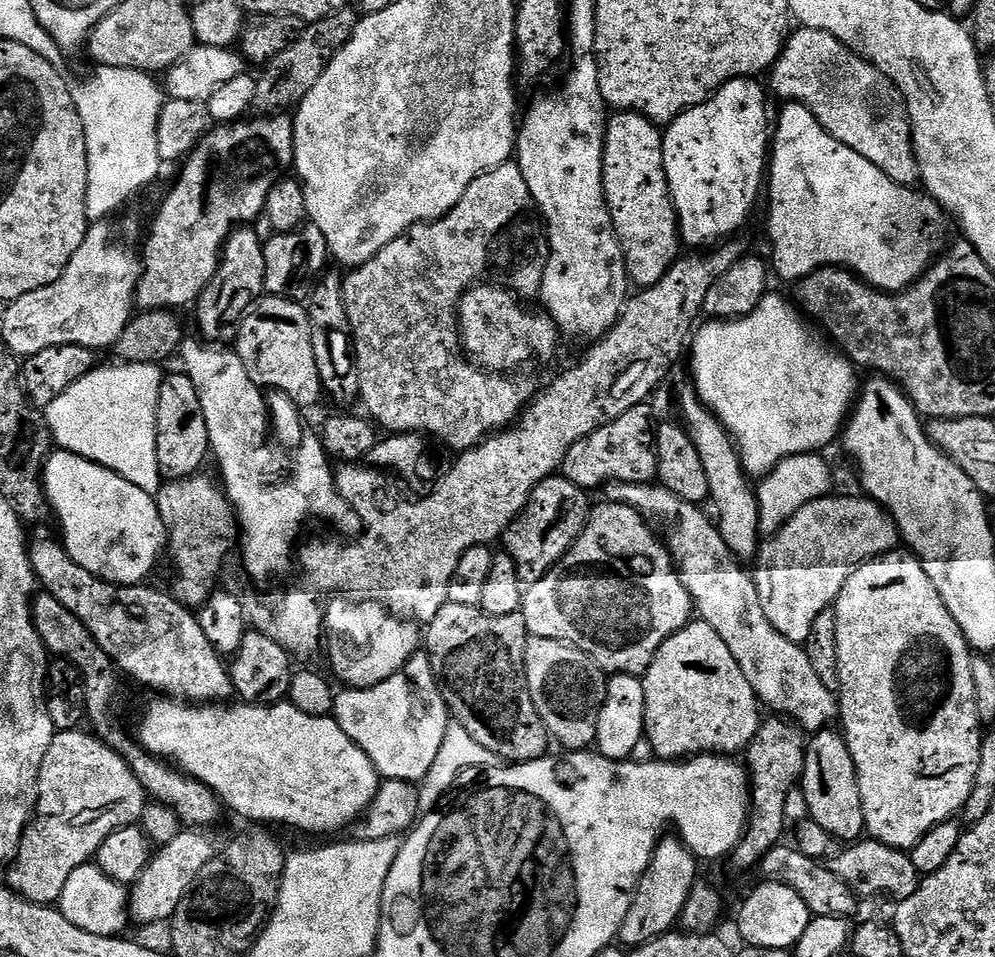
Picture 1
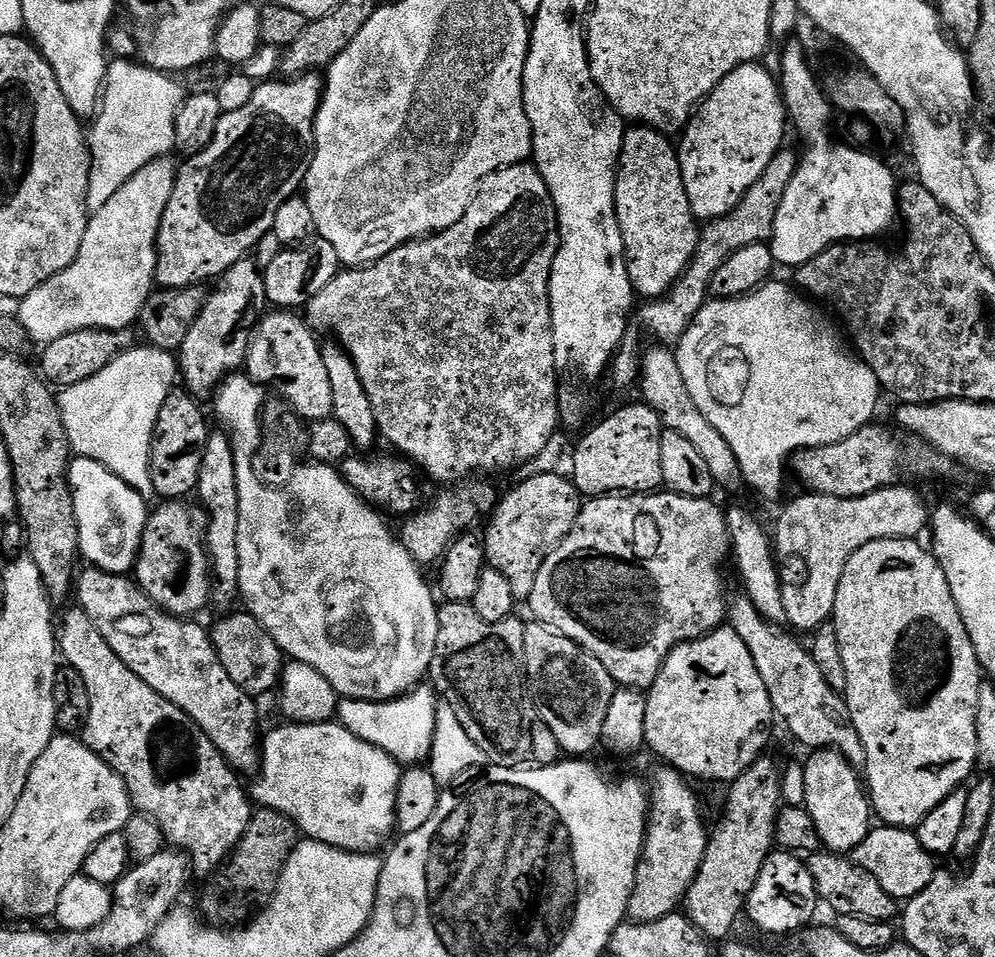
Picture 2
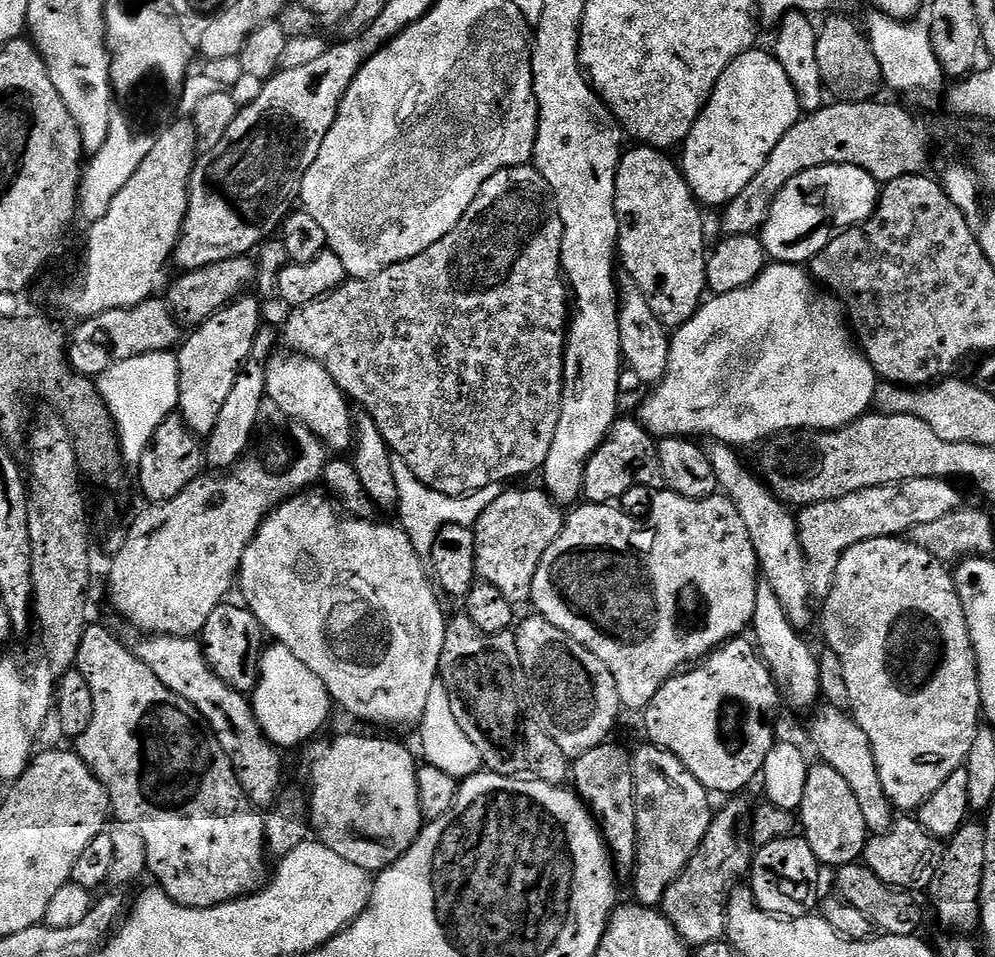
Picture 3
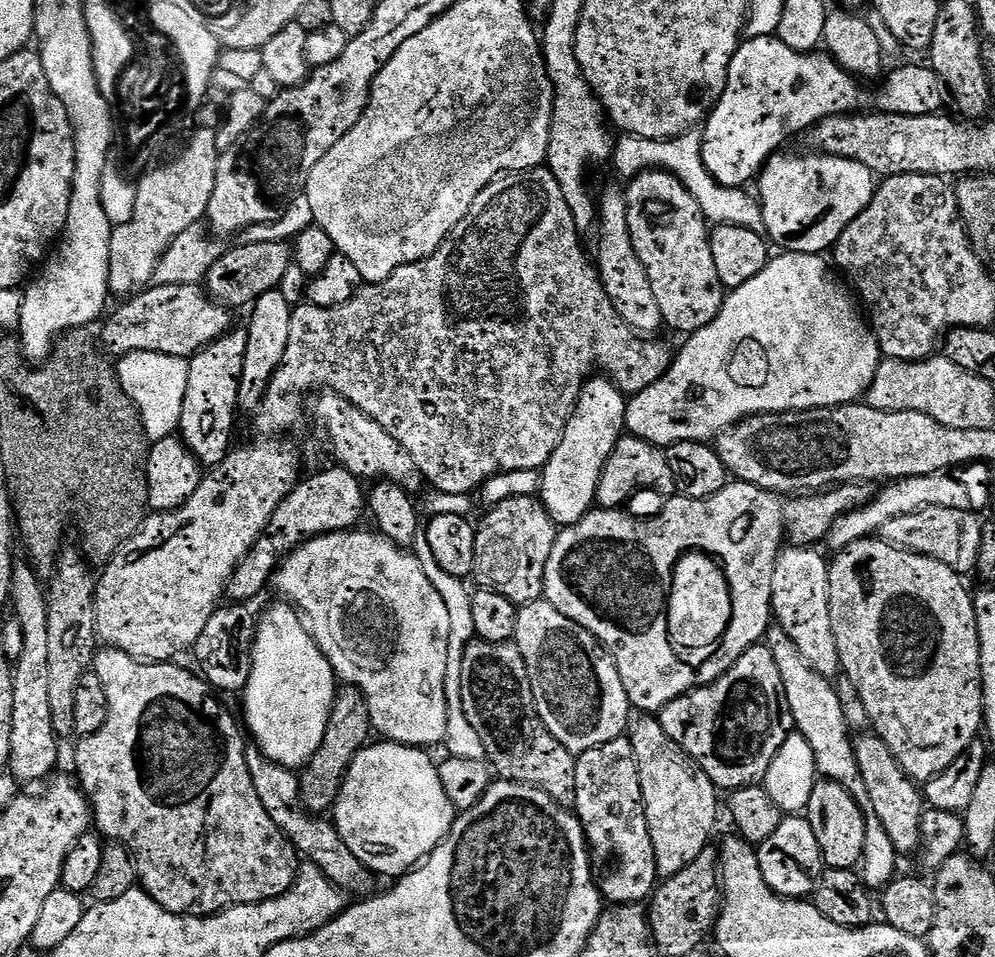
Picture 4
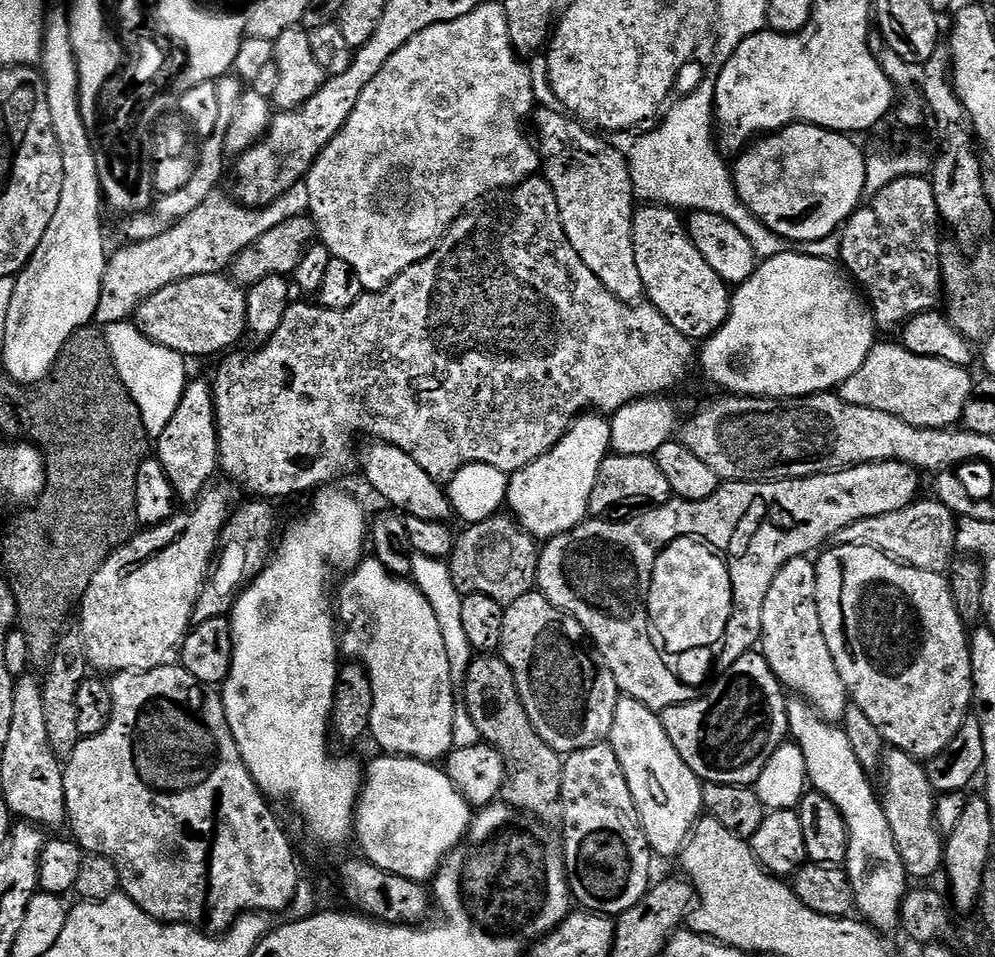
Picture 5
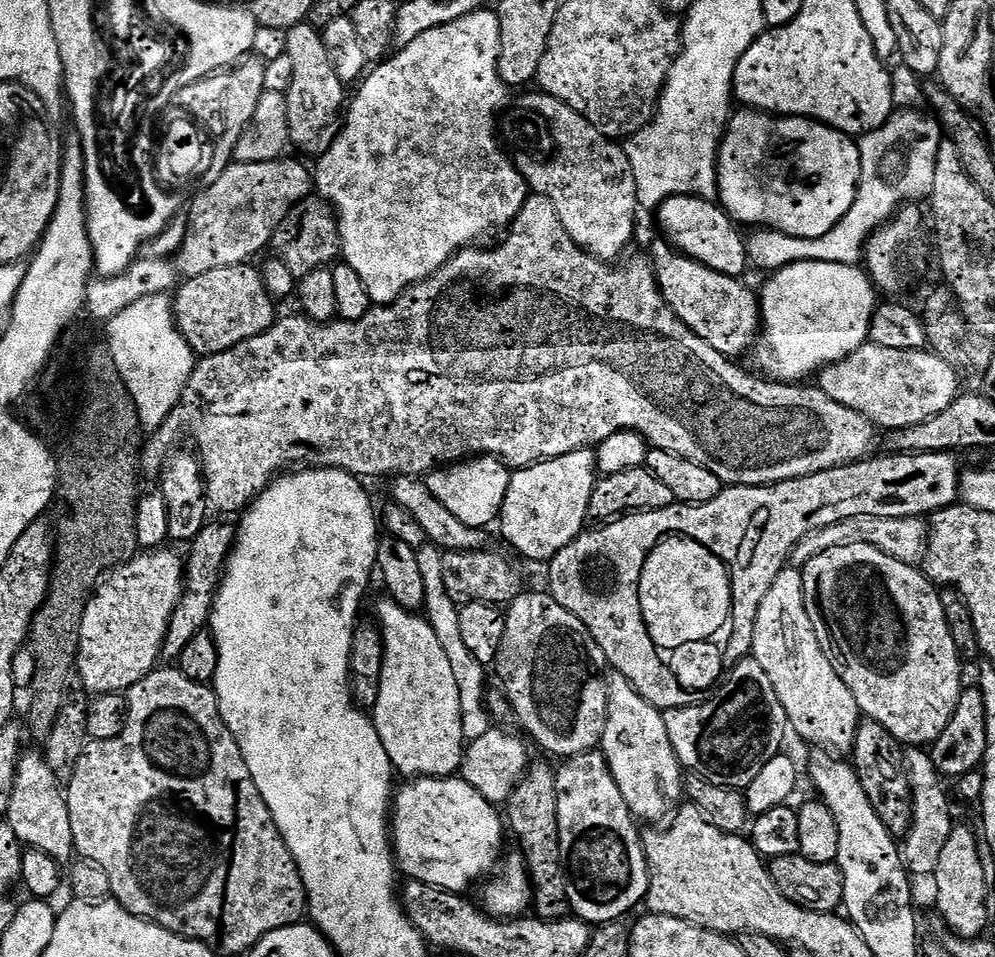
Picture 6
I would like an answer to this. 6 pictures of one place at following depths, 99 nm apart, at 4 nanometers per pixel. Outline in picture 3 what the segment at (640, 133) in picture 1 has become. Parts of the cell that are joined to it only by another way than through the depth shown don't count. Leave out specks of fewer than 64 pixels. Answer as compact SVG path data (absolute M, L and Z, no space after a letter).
M632 146L621 155L620 164L616 168L616 217L618 218L618 234L620 235L620 242L618 245L618 256L621 261L628 263L627 275L635 281L637 286L644 292L646 298L654 314L660 319L661 323L669 329L675 330L681 324L687 322L691 316L700 308L702 301L706 296L706 289L708 288L708 256L706 255L706 248L704 252L704 220L700 217L702 211L701 205L698 203L695 196L692 194L692 187L686 182L683 171L671 160L667 151L651 146Z

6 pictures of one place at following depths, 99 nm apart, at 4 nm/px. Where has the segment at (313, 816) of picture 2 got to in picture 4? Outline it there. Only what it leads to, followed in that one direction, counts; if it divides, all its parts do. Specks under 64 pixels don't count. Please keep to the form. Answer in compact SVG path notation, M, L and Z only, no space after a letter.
M372 742L361 748L359 754L349 762L348 771L340 781L330 809L330 820L346 850L350 850L358 862L365 864L369 872L377 877L399 878L430 855L443 838L446 828L445 825L436 824L438 784L434 779L434 764L428 761L427 751L409 748L404 744L379 743Z

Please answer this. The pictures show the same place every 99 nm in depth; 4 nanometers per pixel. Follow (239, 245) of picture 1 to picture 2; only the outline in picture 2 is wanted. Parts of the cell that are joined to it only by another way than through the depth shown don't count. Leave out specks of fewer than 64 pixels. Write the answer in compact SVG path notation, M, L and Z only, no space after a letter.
M252 258L234 262L214 287L213 292L207 293L204 308L194 326L190 326L190 334L186 334L178 353L183 387L197 398L211 397L229 376L245 367L253 331L270 308L261 265Z

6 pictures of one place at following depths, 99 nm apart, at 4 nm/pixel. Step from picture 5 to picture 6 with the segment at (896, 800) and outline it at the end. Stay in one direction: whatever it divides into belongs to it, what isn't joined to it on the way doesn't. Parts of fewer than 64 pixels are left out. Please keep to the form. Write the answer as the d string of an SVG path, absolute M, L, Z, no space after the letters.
M908 750L904 754L904 767L908 770L912 787L912 825L902 840L904 865L913 877L931 877L938 866L938 858L946 846L954 827L952 808L948 805L948 796L944 793L942 777L936 771L931 755L924 750Z

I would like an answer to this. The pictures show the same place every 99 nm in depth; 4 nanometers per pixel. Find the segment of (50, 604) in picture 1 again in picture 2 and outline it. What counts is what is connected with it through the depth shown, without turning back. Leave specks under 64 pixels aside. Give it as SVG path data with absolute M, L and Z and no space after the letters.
M71 607L66 609L61 616L59 613L56 643L59 655L63 659L64 656L68 659L65 660L67 667L78 670L78 674L82 674L82 682L86 682L86 690L90 690L90 722L86 722L82 733L85 746L90 750L94 750L94 754L101 756L122 777L128 787L133 809L137 813L152 817L154 822L158 822L165 841L173 849L179 850L188 857L191 871L193 873L201 872L204 878L211 877L227 861L228 857L235 852L238 842L246 834L246 828L250 826L252 821L254 804L250 799L249 793L246 791L245 785L244 788L240 785L241 777L236 769L228 763L228 759L218 750L218 746L214 746L214 742L210 742L208 735L181 708L174 706L174 702L162 698L162 694L158 694L158 690L150 690L150 686L146 686L146 682L142 682L142 678L138 678L138 674L134 674L134 670L130 670L130 666L126 666L126 662L122 662L122 658L118 658L118 654L114 654L114 650L110 650L110 646L106 646L106 638L102 638L102 634L98 634L98 626L94 626L94 622L90 622L90 618L86 618L86 614L80 607Z

